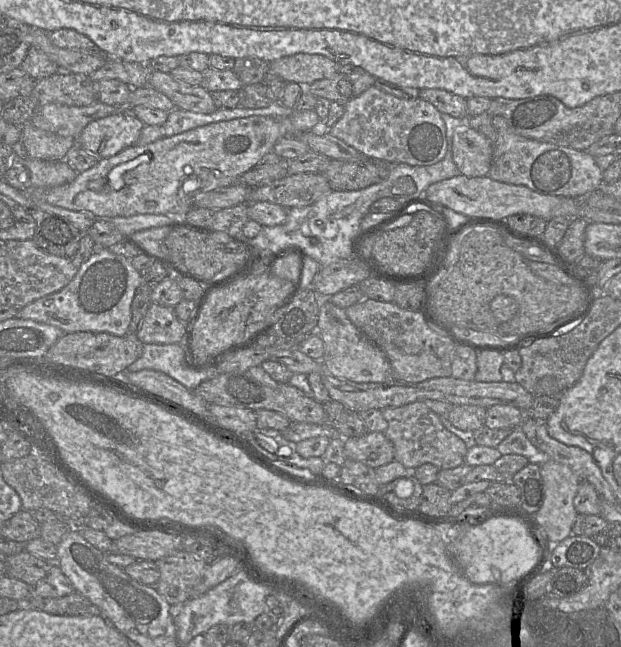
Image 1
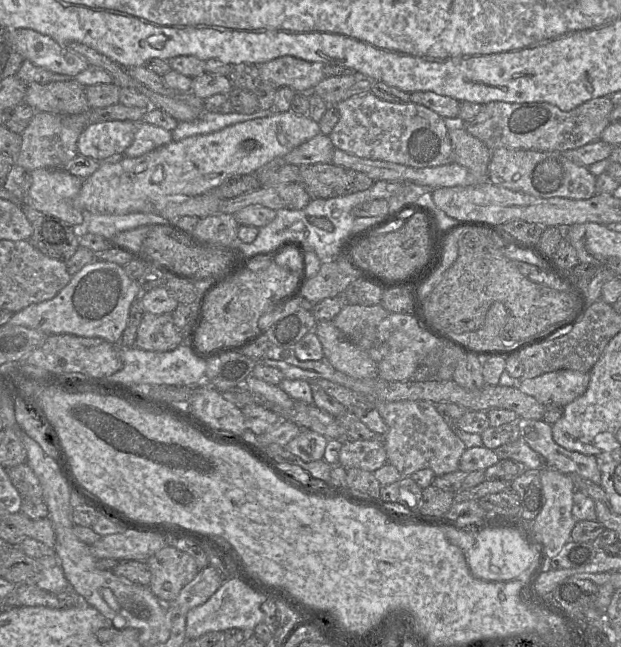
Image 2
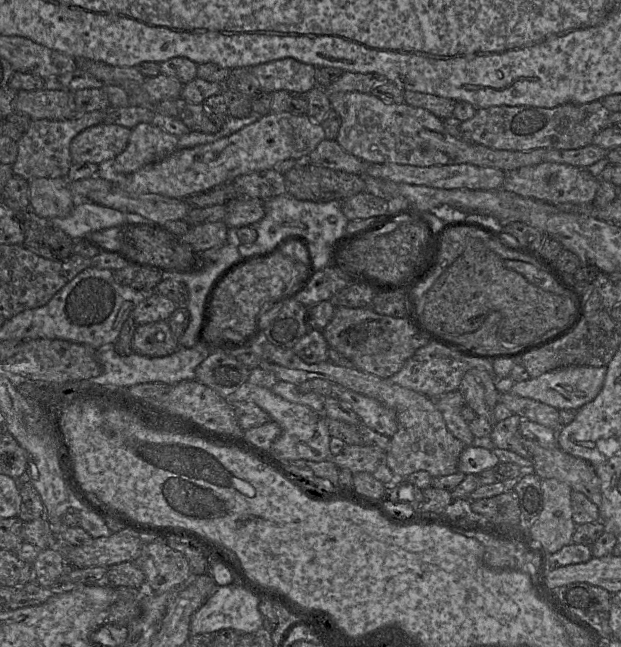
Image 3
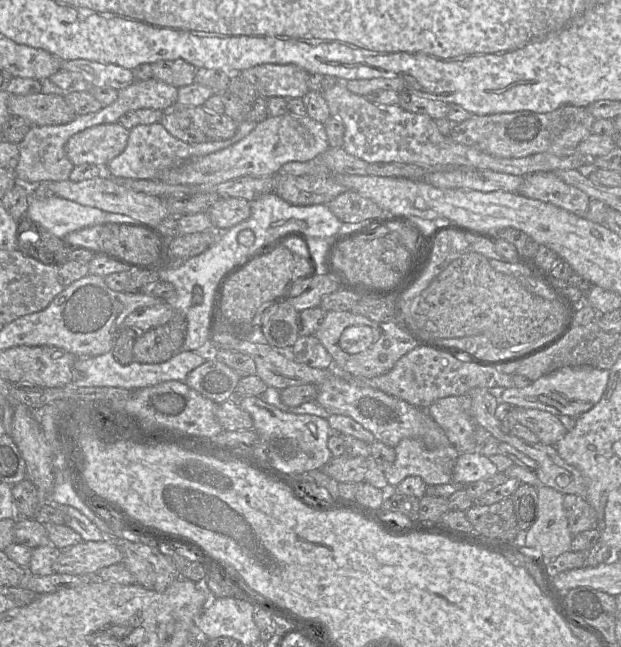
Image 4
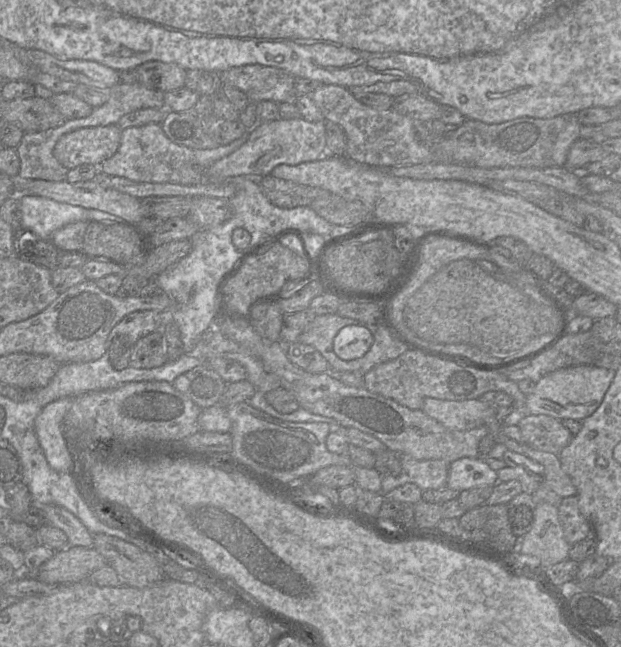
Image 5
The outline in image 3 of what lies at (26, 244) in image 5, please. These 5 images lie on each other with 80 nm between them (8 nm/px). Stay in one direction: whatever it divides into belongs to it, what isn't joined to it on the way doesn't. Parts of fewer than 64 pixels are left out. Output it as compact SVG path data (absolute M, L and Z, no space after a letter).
M31 207L15 212L16 218L24 232L23 246L25 248L41 257L62 263L73 254L75 240L54 225L51 219L37 215Z

